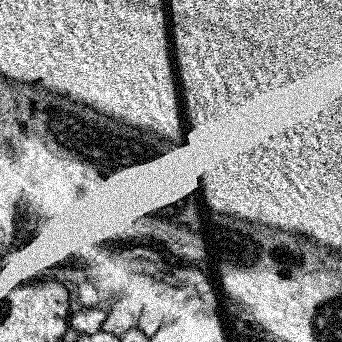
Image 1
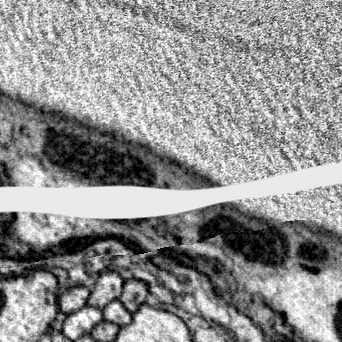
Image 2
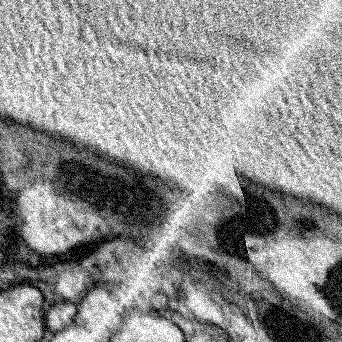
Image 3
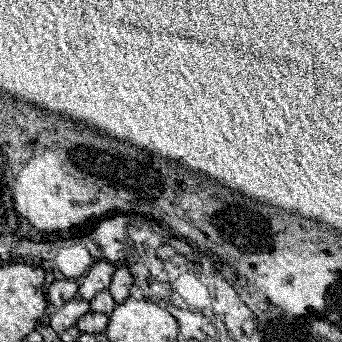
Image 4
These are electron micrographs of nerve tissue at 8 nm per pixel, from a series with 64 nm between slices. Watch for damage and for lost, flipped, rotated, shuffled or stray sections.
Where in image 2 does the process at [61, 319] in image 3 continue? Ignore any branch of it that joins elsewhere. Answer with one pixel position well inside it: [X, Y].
[74, 299]

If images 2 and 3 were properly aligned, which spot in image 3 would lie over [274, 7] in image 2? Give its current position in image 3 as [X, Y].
[281, 11]

